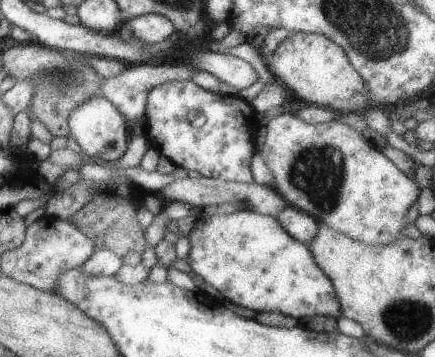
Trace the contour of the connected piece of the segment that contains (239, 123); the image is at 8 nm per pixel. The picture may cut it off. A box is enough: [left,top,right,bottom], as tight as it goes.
[145,80,261,184]

